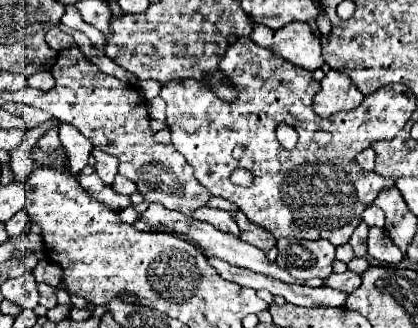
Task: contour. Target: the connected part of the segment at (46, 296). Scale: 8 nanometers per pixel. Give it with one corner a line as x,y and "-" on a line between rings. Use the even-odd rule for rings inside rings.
39,283
37,291
39,291
39,305
43,305
47,309
51,309
51,307
57,305
57,297
55,297
57,289
55,287
51,287
47,283

